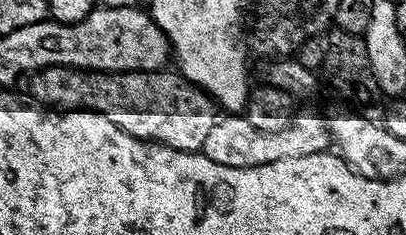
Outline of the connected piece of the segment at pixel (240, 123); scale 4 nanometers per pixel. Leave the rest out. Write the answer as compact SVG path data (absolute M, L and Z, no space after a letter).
M297 112L286 128L273 133L258 131L258 127L254 127L254 123L250 123L247 116L224 115L216 120L214 127L210 127L202 151L210 159L214 159L214 163L222 163L226 167L258 167L274 163L278 159L298 159L302 155L322 153L329 145L327 120L316 113Z

